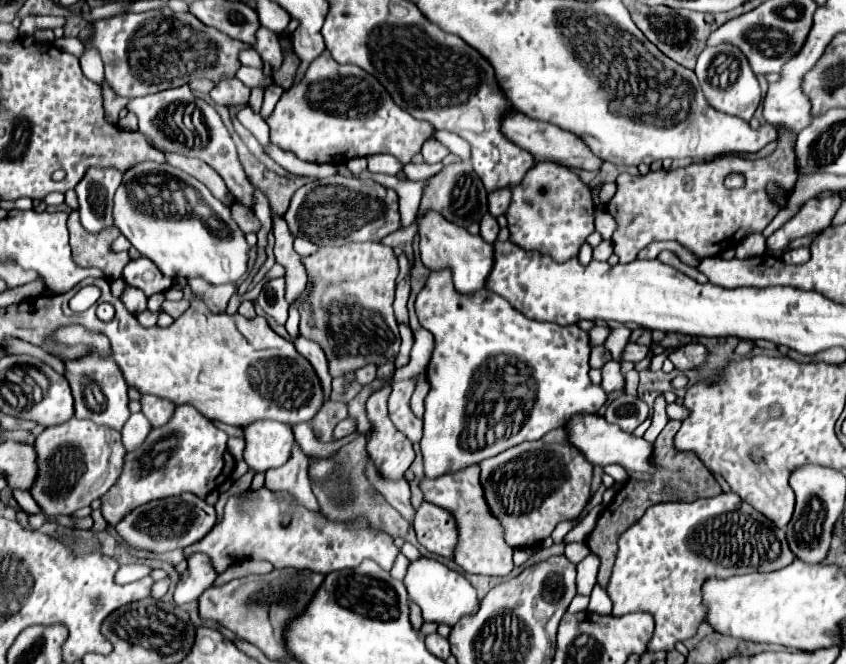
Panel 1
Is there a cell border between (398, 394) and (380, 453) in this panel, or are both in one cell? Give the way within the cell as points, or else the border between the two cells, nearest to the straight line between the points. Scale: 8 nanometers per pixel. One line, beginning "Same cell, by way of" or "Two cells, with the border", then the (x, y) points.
Two cells, with the border (390, 386), (390, 396), (388, 398), (388, 414), (390, 419), (395, 427), (398, 427), (399, 431), (406, 434), (414, 444)

